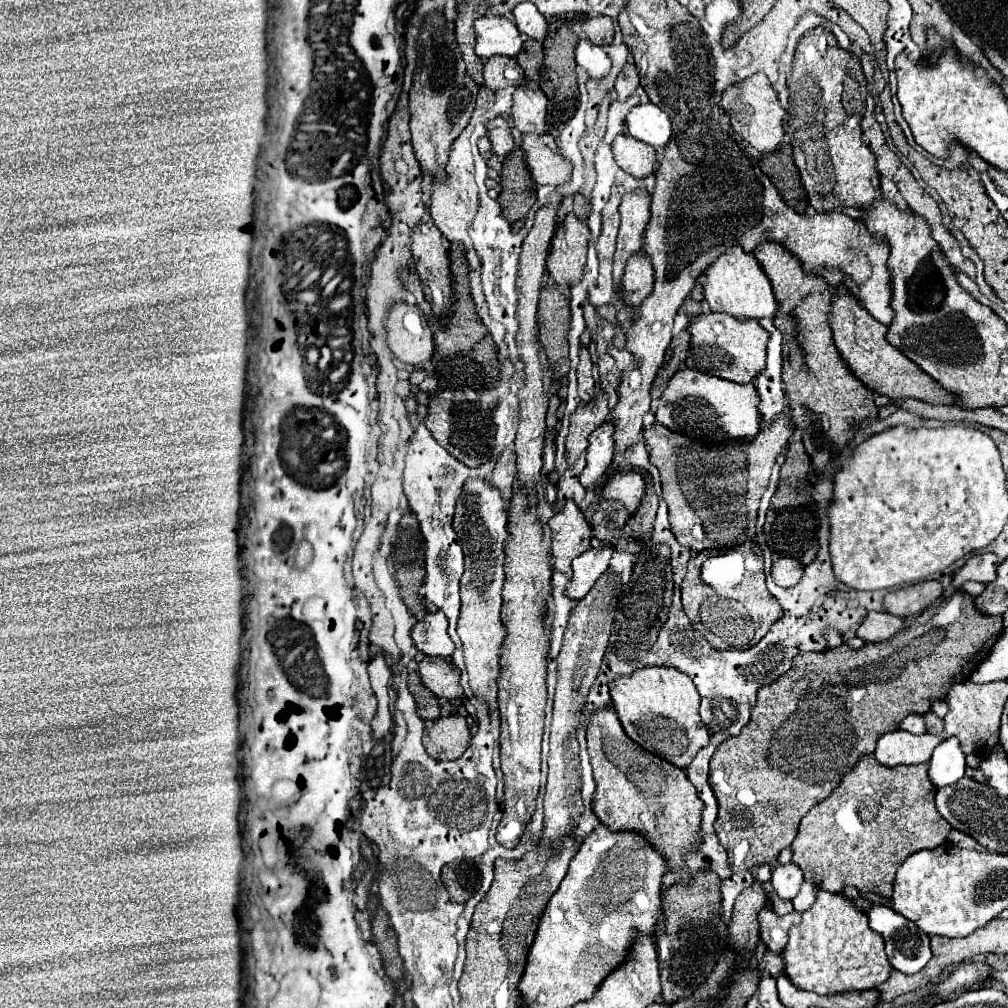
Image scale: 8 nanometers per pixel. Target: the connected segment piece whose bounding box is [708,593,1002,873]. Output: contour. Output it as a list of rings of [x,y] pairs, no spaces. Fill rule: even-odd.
[[[962,593],[962,597],[962,613],[954,623],[934,623],[940,605],[930,605],[886,643],[864,643],[860,649],[842,643],[842,647],[820,653],[800,653],[792,661],[788,673],[768,687],[760,687],[748,725],[742,727],[738,737],[720,743],[710,759],[708,781],[718,801],[714,829],[728,853],[728,863],[734,873],[760,865],[770,865],[770,869],[774,869],[780,851],[792,845],[800,819],[834,791],[842,775],[852,771],[862,755],[874,753],[876,741],[882,733],[896,731],[910,713],[922,715],[930,711],[934,701],[946,699],[948,689],[954,683],[970,679],[972,671],[984,661],[984,655],[988,655],[996,639],[1002,635],[1002,617],[982,615],[976,611],[970,595]],[[800,763],[808,763],[808,791],[804,791],[804,779],[800,779]],[[742,841],[746,841],[746,851],[734,855],[734,849]]]

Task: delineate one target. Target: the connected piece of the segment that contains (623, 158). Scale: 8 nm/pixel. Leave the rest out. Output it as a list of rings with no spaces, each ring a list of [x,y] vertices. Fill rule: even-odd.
[[[620,135],[612,141],[612,153],[618,167],[636,179],[644,179],[646,175],[654,173],[656,149],[652,145],[640,143],[630,135]]]

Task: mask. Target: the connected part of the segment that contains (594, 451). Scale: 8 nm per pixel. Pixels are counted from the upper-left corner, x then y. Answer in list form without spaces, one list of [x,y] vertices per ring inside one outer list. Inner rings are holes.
[[[606,421],[588,439],[590,445],[586,449],[586,467],[578,477],[586,491],[594,491],[602,483],[606,469],[612,463],[612,455],[614,455],[612,435],[614,435],[614,427],[610,421]]]

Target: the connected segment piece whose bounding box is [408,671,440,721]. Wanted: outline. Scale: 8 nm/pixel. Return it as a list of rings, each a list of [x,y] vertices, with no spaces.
[[[410,671],[408,673],[408,689],[412,691],[412,695],[416,699],[418,715],[420,715],[422,721],[434,721],[434,719],[440,717],[438,699],[434,695],[430,695],[430,691],[422,685],[418,671]]]

